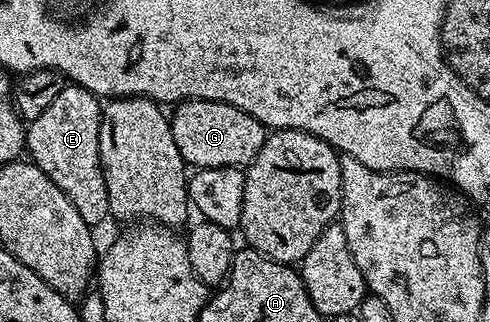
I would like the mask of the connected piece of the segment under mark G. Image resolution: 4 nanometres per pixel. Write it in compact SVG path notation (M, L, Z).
M198 98L176 103L171 110L169 127L186 167L203 170L220 166L248 167L255 160L259 148L263 148L267 137L267 127L255 120L255 116L231 104Z

